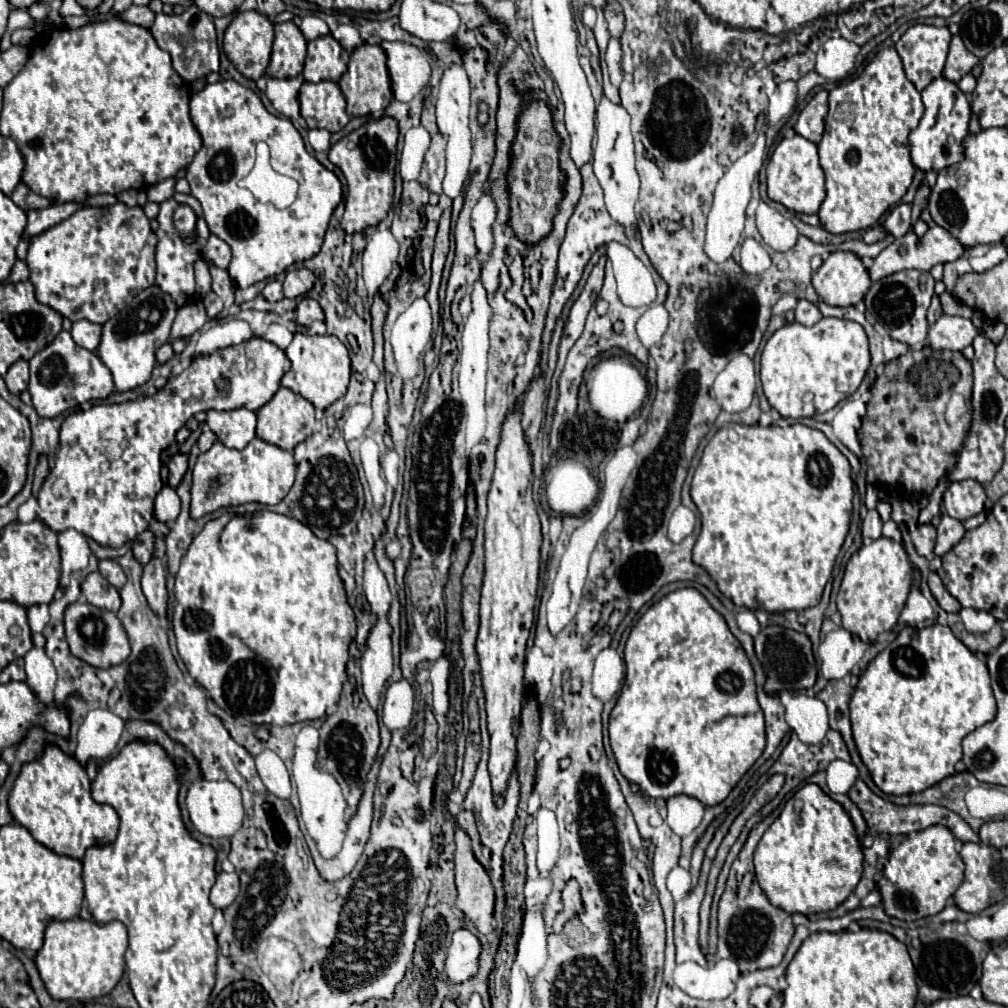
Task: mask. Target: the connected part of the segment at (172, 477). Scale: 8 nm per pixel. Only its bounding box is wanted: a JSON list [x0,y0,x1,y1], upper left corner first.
[167,454,187,488]

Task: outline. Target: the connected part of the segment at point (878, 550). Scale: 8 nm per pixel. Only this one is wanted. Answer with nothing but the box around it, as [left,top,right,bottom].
[837,538,913,644]

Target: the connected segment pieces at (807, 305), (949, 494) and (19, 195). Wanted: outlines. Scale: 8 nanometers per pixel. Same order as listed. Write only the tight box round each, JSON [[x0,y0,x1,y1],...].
[[795,300,823,326],[943,480,985,520],[11,182,53,212]]

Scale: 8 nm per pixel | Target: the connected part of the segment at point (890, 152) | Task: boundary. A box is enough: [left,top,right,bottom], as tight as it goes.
[819,48,923,234]

